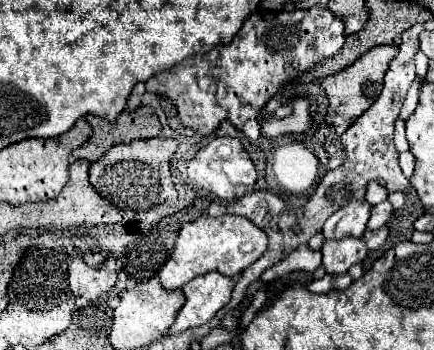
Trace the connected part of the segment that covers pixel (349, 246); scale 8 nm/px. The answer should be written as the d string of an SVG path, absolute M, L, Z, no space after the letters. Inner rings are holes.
M343 237L343 241L325 241L323 243L323 267L327 273L347 273L355 263L361 263L367 257L367 245L363 237Z

